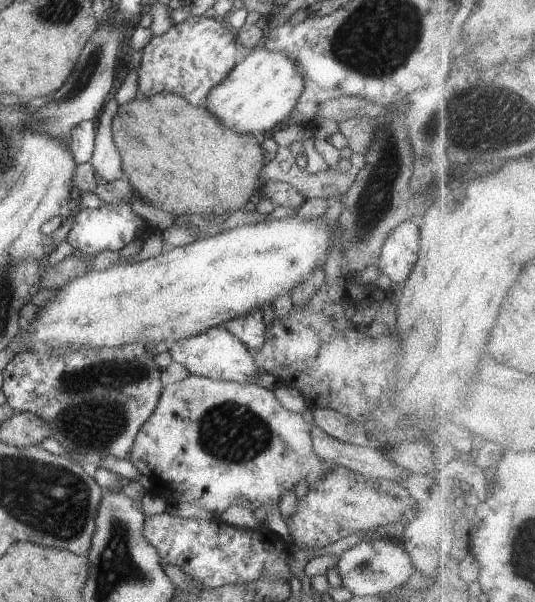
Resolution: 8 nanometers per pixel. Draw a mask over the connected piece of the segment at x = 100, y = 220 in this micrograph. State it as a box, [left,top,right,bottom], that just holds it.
[67,204,148,258]

